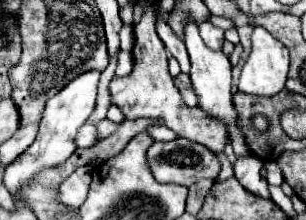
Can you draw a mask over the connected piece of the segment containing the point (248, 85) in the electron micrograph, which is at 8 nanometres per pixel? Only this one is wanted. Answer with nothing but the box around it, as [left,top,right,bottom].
[238,27,288,97]

